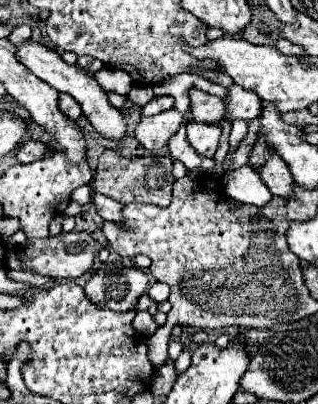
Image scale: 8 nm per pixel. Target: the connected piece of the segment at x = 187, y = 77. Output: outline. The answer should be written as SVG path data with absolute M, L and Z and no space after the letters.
M177 74L169 80L163 80L161 84L155 84L153 86L153 92L155 94L165 94L165 96L171 96L175 99L174 107L184 114L184 121L187 121L187 114L190 111L190 99L189 90L191 88L199 88L203 92L209 92L209 94L215 94L219 98L225 98L227 96L227 88L219 86L219 84L213 84L209 82L207 78L199 76L199 74Z

